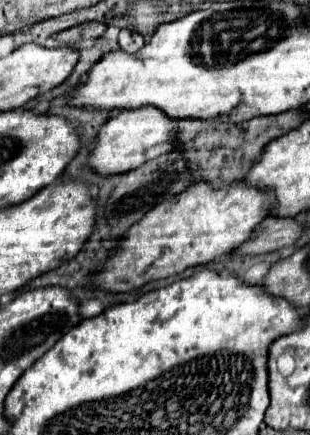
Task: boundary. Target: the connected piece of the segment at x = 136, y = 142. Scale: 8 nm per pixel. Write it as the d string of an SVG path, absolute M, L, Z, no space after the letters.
M144 106L138 110L124 110L108 118L108 122L100 128L96 146L88 156L88 166L102 176L112 174L124 174L138 166L142 166L146 160L158 158L162 154L168 154L174 150L174 130L172 124L176 120L168 118L162 110L154 106Z

